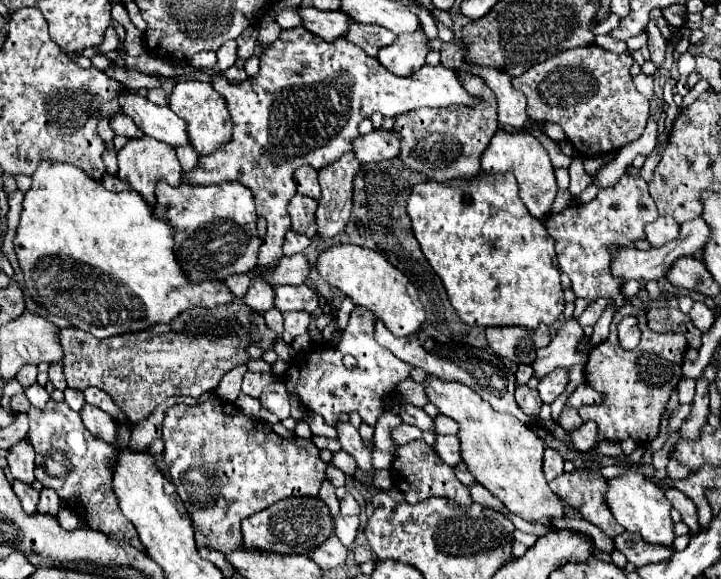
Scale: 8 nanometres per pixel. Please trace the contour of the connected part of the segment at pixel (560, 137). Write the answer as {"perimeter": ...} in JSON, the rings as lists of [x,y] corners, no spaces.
{"perimeter":[[[544,123],[542,125],[542,131],[544,131],[544,135],[548,137],[548,139],[552,139],[552,141],[564,141],[566,137],[564,137],[564,131],[560,129],[560,125],[556,125],[556,123]]]}

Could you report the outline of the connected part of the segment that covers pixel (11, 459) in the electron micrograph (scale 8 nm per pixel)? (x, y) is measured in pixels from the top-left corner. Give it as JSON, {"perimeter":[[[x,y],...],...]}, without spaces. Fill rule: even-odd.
{"perimeter":[[[20,439],[8,449],[8,469],[14,479],[22,483],[34,483],[34,447],[28,439]]]}

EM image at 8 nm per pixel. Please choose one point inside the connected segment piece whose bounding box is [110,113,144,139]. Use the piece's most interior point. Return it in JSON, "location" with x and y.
{"location":[121,125]}

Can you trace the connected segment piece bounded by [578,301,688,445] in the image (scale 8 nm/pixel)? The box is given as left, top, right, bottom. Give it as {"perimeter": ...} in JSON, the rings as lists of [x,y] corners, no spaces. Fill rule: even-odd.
{"perimeter":[[[626,301],[626,305],[612,319],[608,339],[590,349],[588,353],[586,381],[604,397],[604,401],[600,405],[580,407],[578,411],[584,421],[594,421],[598,425],[596,443],[620,443],[626,439],[634,439],[638,445],[648,445],[658,437],[660,419],[666,411],[666,403],[682,377],[682,361],[686,347],[686,337],[680,333],[652,333],[646,325],[644,311],[634,309]],[[628,315],[638,319],[638,327],[642,331],[640,343],[632,351],[622,349],[618,341],[618,323]]]}

